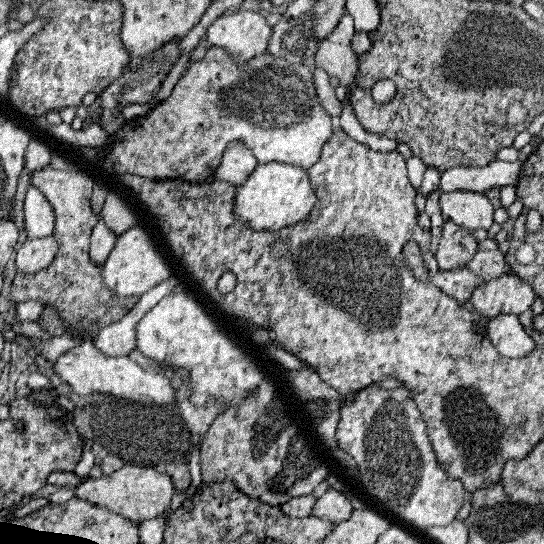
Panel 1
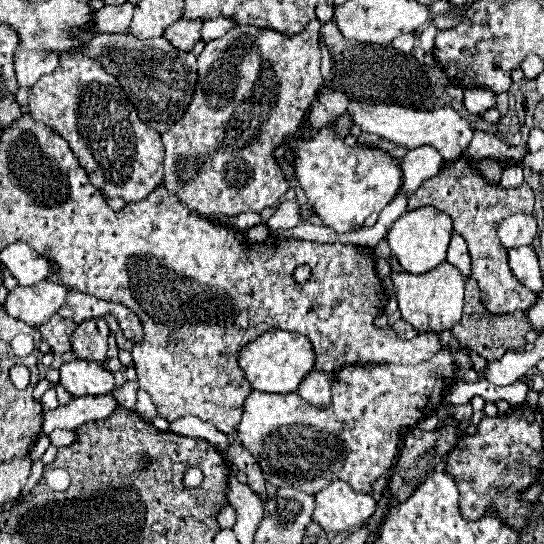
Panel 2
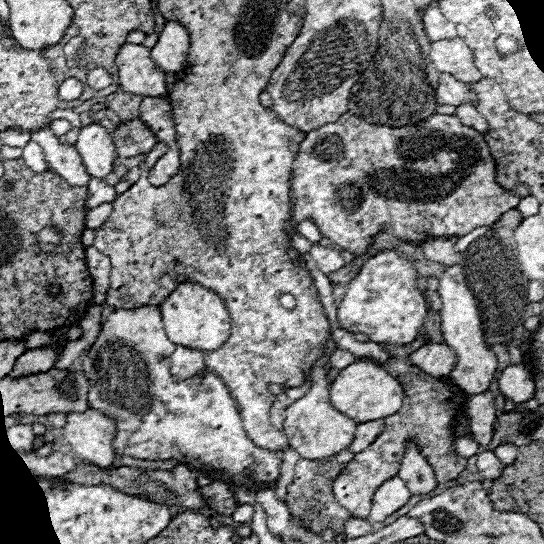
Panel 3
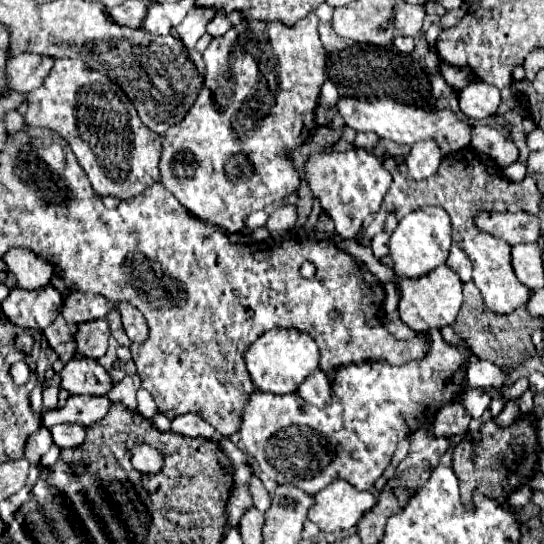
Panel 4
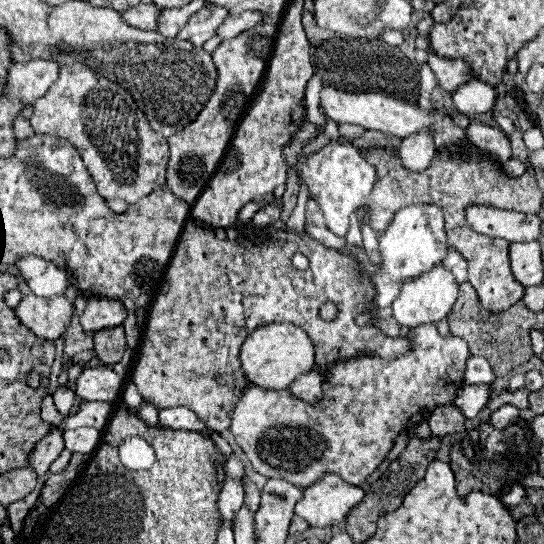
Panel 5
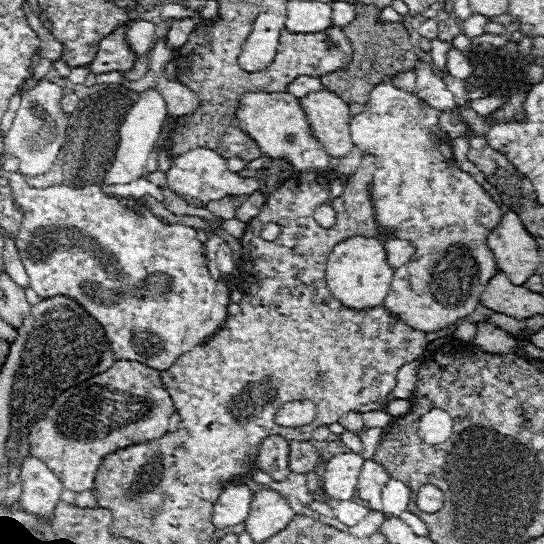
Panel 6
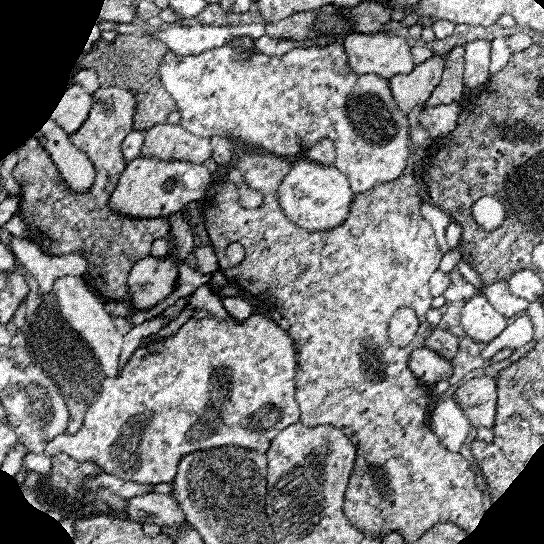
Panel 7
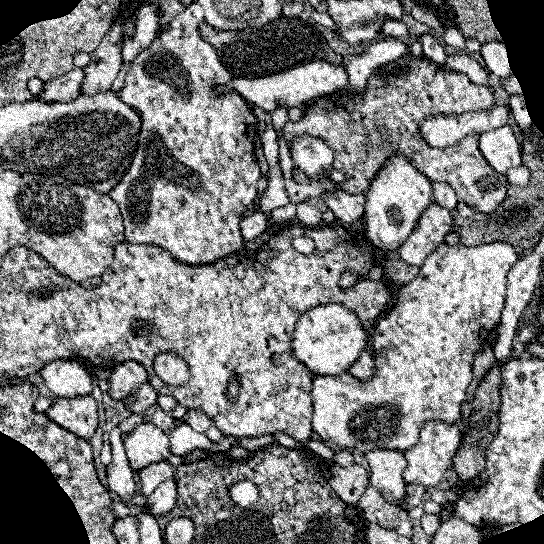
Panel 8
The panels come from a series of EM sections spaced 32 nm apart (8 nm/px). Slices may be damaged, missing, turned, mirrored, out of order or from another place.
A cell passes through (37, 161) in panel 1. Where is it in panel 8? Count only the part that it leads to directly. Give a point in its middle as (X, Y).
(520, 176)

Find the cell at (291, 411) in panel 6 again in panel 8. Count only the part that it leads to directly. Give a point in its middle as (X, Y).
(171, 369)

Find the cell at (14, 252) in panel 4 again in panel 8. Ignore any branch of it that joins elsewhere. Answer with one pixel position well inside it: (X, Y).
(66, 377)

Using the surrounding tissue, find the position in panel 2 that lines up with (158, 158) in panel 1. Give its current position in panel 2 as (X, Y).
(391, 384)

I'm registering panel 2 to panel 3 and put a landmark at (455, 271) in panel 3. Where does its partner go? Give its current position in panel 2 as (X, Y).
(351, 107)

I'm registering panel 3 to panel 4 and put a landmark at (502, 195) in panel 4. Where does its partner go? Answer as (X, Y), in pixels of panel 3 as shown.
(441, 446)

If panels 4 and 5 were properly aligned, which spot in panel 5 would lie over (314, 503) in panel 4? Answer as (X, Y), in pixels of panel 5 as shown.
(304, 498)

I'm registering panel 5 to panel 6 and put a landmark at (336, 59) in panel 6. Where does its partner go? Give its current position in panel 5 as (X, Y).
(489, 296)

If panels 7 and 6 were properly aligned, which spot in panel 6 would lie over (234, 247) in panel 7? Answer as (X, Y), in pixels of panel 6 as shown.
(274, 227)

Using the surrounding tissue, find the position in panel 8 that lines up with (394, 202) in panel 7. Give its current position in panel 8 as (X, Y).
(290, 411)

